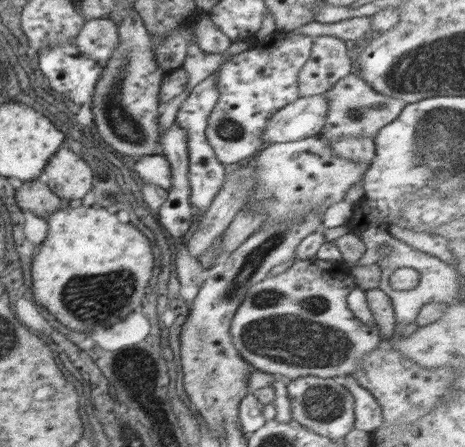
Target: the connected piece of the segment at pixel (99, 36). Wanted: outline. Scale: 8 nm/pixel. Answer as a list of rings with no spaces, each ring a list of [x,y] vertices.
[[[104,19],[86,20],[77,34],[78,51],[92,57],[102,66],[120,44],[119,32],[113,22]]]

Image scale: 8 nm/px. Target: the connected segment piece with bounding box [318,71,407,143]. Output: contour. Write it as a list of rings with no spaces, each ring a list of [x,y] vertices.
[[[356,71],[336,82],[326,92],[326,99],[328,99],[326,122],[318,135],[325,143],[330,142],[334,137],[338,138],[338,136],[348,138],[376,136],[383,126],[398,118],[402,108],[407,104],[406,101],[390,95],[376,94]]]

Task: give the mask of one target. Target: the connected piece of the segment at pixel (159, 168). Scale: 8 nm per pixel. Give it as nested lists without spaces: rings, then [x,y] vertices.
[[[164,154],[142,156],[139,161],[129,162],[143,184],[150,183],[167,191],[172,188],[172,167]]]

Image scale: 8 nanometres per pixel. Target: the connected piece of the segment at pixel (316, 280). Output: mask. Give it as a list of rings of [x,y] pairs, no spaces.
[[[317,256],[295,259],[292,266],[276,275],[251,285],[244,301],[236,309],[230,326],[232,342],[238,352],[254,368],[273,375],[279,374],[288,380],[304,376],[320,378],[343,378],[360,368],[360,360],[374,348],[387,344],[382,339],[377,325],[362,323],[348,308],[347,296],[356,287],[346,262],[324,260]]]

